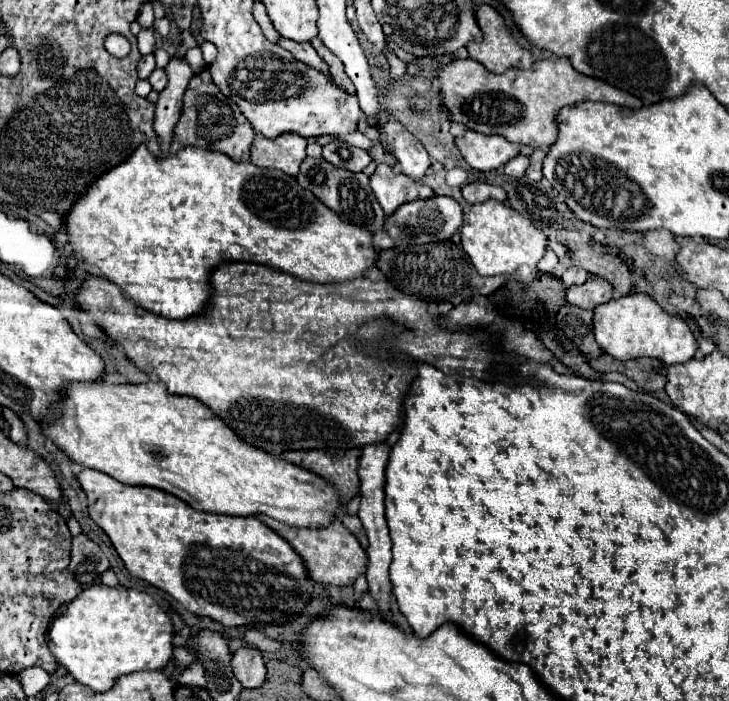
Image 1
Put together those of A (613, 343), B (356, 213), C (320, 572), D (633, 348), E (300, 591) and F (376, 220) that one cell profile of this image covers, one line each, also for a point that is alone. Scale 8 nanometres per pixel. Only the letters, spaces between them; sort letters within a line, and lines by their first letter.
A D
B F
C
E

